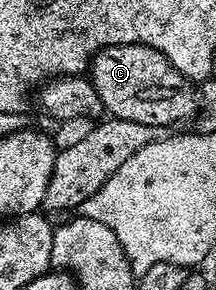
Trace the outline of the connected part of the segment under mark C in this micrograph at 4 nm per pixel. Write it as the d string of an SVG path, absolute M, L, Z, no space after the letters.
M109 45L94 55L88 76L111 118L132 120L165 127L195 116L200 108L200 93L160 51L147 45Z

